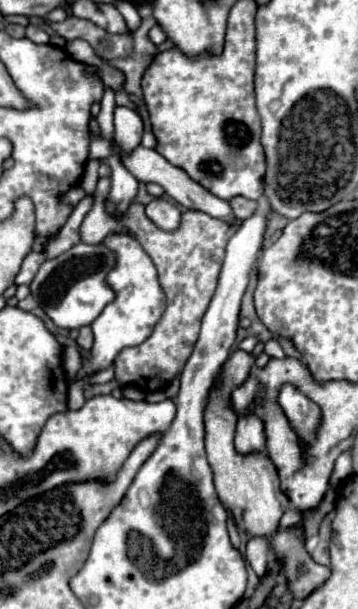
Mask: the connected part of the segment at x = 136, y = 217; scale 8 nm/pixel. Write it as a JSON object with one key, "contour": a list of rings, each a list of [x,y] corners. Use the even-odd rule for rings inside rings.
{"contour":[[[131,204],[127,210],[127,218],[121,218],[121,222],[129,230],[129,234],[133,234],[141,242],[143,250],[151,256],[159,272],[161,288],[167,296],[167,310],[161,316],[159,324],[155,326],[153,334],[141,346],[127,348],[115,358],[115,378],[125,386],[133,384],[135,388],[149,394],[165,388],[171,382],[171,378],[181,372],[183,364],[191,356],[199,336],[201,318],[217,286],[225,246],[231,234],[237,230],[237,226],[227,226],[225,222],[211,218],[209,214],[189,210],[183,214],[179,230],[163,232],[145,216],[143,210],[145,206]],[[163,252],[183,252],[183,254],[163,254]]]}

